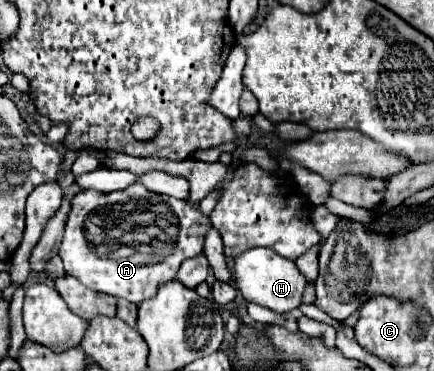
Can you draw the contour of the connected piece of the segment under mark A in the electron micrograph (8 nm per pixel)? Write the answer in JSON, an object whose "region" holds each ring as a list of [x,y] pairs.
{"region":[[[132,184],[110,194],[80,190],[70,202],[72,208],[58,252],[66,274],[78,278],[86,288],[134,304],[142,304],[162,284],[174,280],[184,260],[200,256],[206,232],[212,228],[210,218],[200,212],[198,204],[154,194],[142,184]]]}

